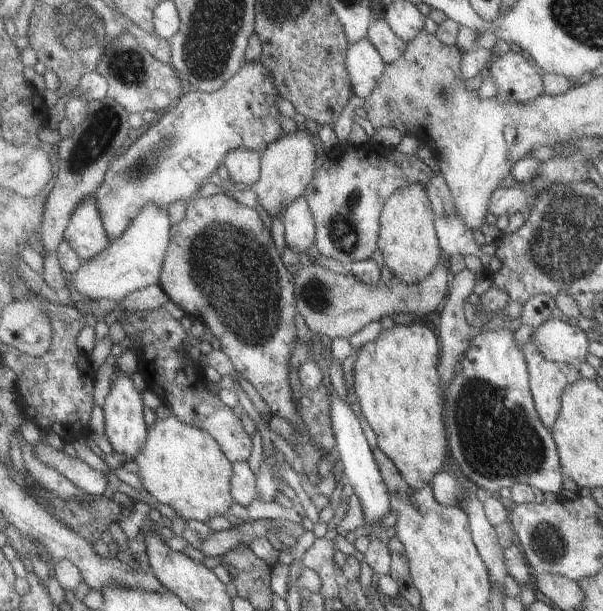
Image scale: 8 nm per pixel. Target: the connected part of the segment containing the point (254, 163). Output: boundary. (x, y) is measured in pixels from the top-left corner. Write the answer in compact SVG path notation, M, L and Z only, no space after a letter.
M247 148L234 149L226 157L224 165L235 183L240 187L250 188L261 179L262 156L263 154L257 150Z

